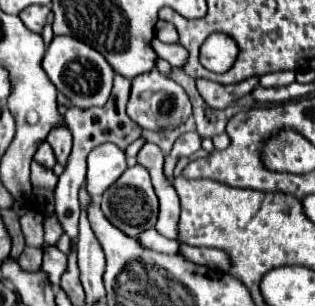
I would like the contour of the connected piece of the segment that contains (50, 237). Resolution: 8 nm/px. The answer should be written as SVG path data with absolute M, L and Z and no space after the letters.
M55 212L45 216L43 226L45 226L45 242L43 242L43 248L47 248L47 246L57 246L57 240L63 236L63 230L61 230L61 224L57 222Z

